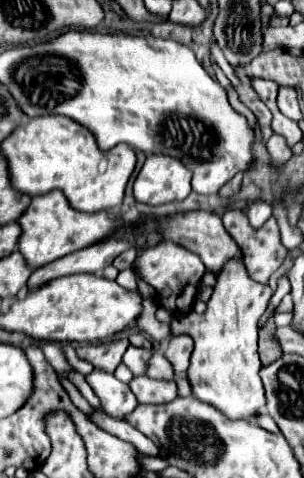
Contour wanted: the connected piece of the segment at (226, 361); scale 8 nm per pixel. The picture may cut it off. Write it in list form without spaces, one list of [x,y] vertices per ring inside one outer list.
[[[232,259],[216,273],[216,285],[208,309],[202,314],[195,314],[193,310],[180,313],[171,322],[173,335],[188,333],[196,343],[186,371],[194,397],[214,405],[228,419],[252,419],[266,403],[258,375],[258,321],[264,315],[270,297],[270,287],[252,281],[242,261]]]

